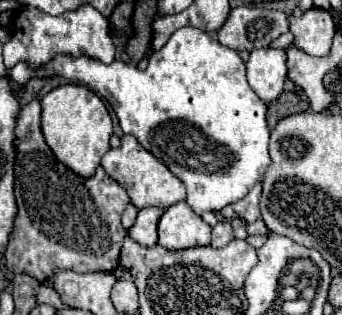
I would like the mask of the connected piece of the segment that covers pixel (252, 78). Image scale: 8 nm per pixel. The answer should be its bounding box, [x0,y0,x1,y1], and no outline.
[246,48,286,102]

